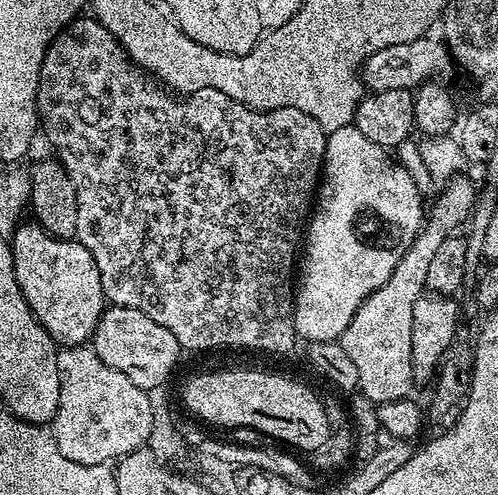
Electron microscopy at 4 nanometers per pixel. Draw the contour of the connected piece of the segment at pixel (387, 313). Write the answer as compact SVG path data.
M459 175L438 190L437 196L431 201L432 205L430 202L429 216L423 228L416 235L412 245L407 248L402 259L396 263L393 275L389 275L389 279L380 289L363 300L357 315L353 315L349 327L345 327L345 331L339 336L339 344L345 347L349 359L353 359L357 367L358 392L367 396L376 407L393 403L397 399L408 399L412 396L411 388L416 388L417 382L413 375L413 307L417 299L424 296L427 288L425 275L429 272L429 259L433 259L433 254L437 252L437 247L441 247L443 240L448 235L454 234L458 230L455 228L462 221L464 224L470 218L471 210L475 208L477 188L475 189L474 183L466 181L465 178L466 176Z

